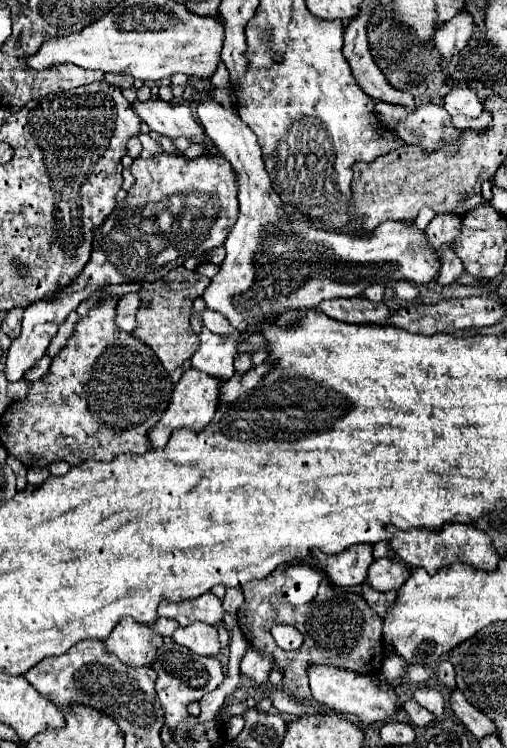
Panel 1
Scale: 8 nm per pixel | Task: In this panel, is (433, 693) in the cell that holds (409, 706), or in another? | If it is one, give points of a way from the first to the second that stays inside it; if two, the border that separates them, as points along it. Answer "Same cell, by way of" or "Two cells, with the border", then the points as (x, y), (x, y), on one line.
Two cells, with the border (411, 698), (415, 699), (421, 706), (423, 706), (423, 708), (427, 708), (429, 712), (433, 712), (433, 714), (435, 714), (437, 718)

